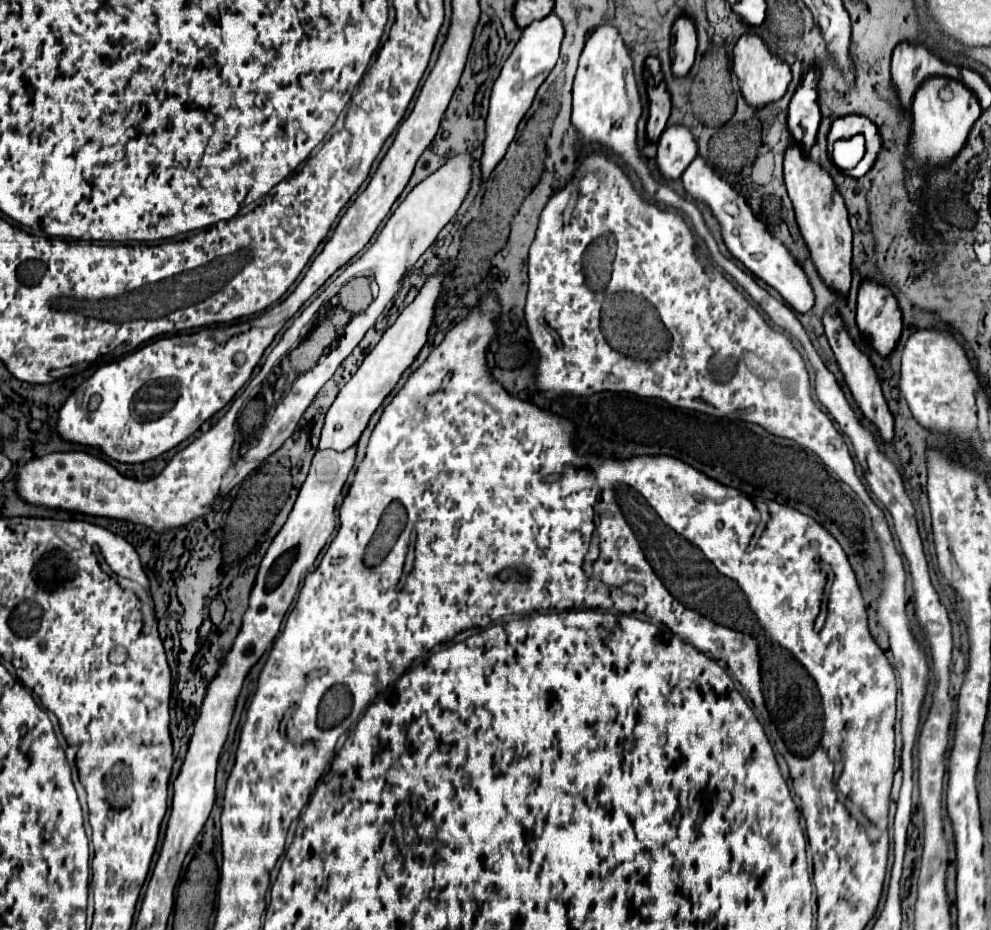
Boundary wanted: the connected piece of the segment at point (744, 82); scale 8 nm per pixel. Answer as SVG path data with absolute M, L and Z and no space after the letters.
M746 33L738 39L738 43L734 45L734 61L732 61L734 73L738 77L738 85L742 89L744 99L752 105L752 107L764 107L768 103L778 101L790 83L790 67L784 59L780 59L778 55L774 55L768 45L754 33Z

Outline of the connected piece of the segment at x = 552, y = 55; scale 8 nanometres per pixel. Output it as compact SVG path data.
M550 13L542 21L534 21L522 31L520 41L516 43L512 55L504 63L500 77L496 79L490 95L490 109L486 119L486 141L484 141L484 155L482 155L482 175L488 179L492 169L504 157L508 145L512 143L518 123L524 119L526 111L530 109L538 87L544 83L548 73L554 69L560 53L560 43L564 39L564 25L558 15Z

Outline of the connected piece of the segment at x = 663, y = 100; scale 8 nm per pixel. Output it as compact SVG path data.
M660 83L650 91L650 115L646 123L646 135L650 141L658 141L658 137L666 127L668 117L670 117L670 95L666 91L666 85Z

